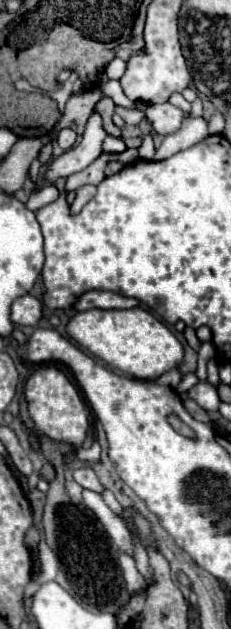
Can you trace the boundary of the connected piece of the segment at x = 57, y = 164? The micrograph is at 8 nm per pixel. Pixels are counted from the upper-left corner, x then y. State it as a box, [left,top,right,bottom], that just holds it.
[45,113,107,181]

